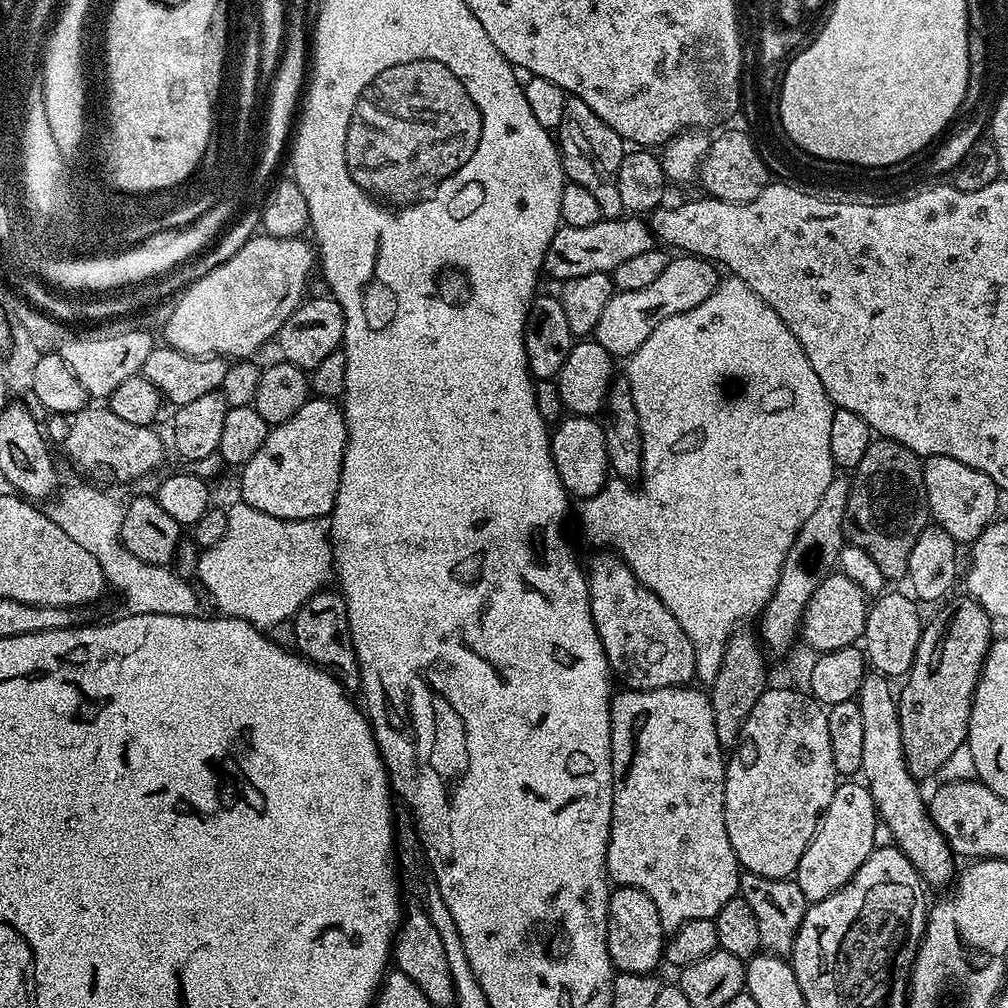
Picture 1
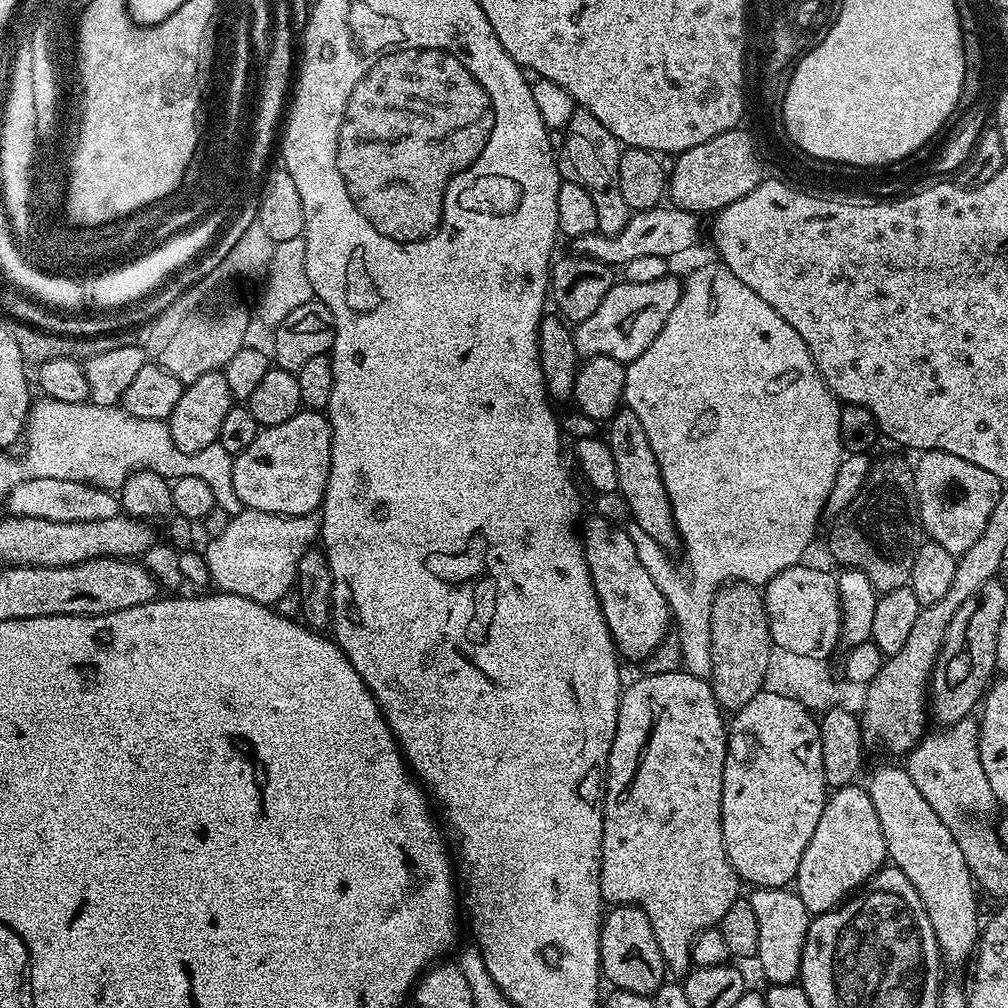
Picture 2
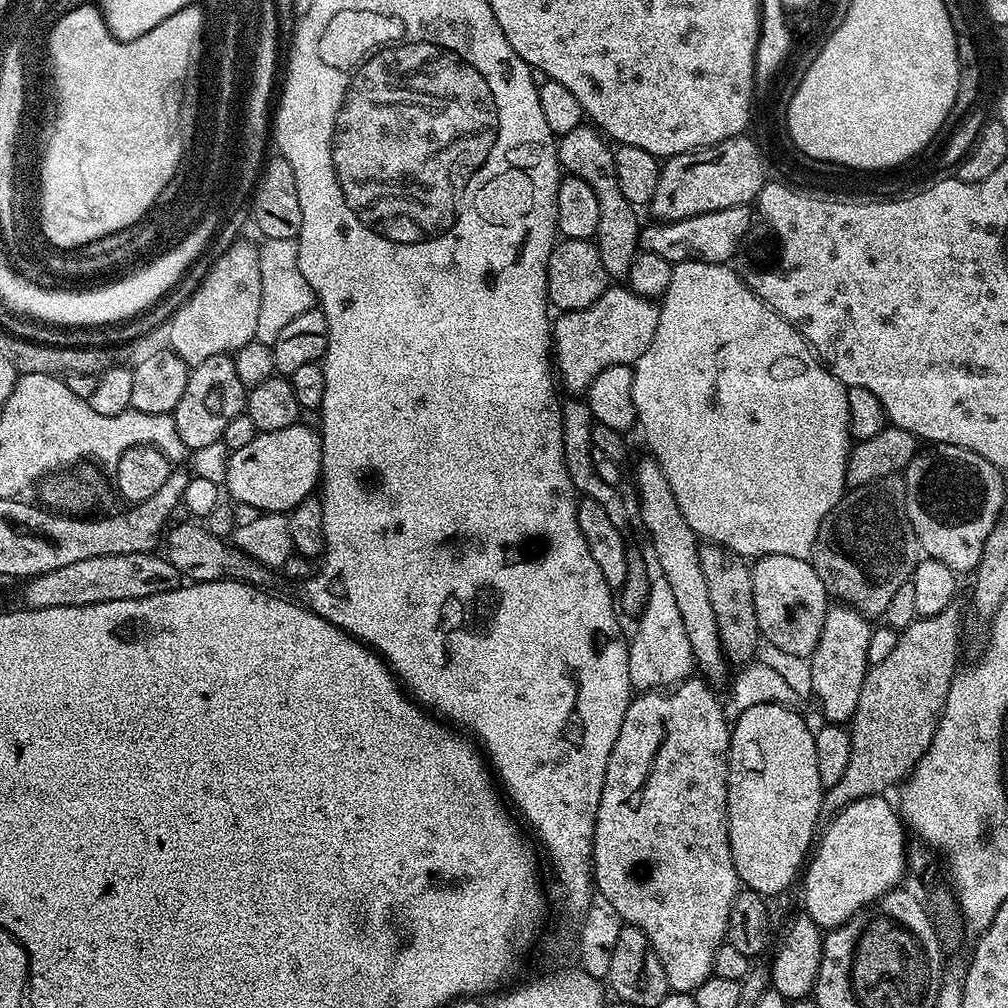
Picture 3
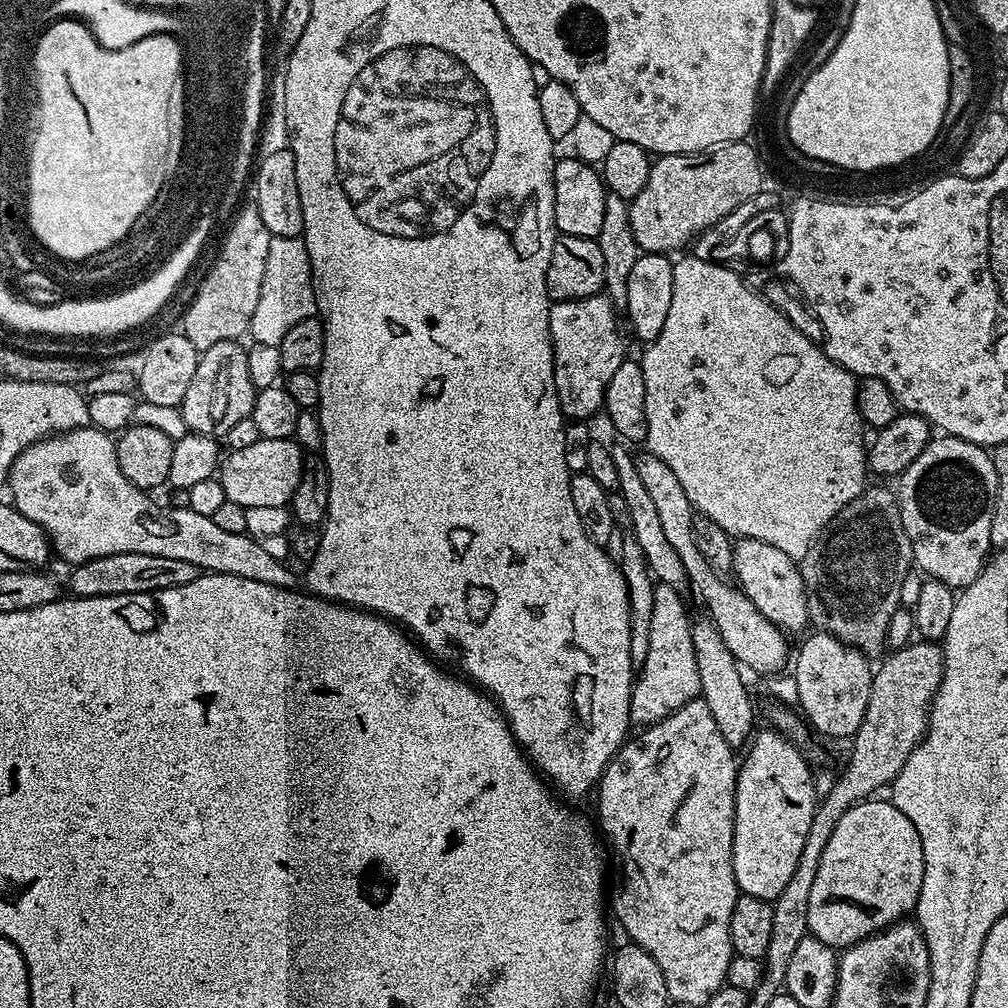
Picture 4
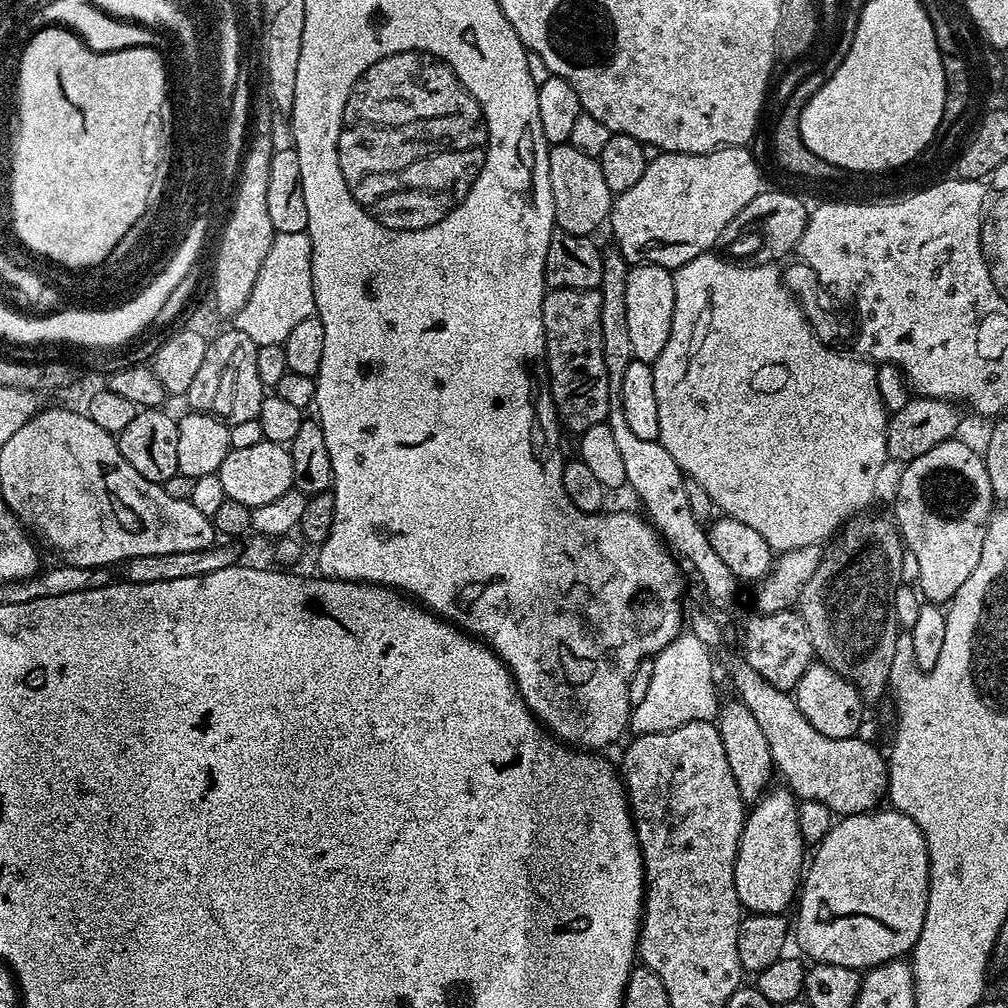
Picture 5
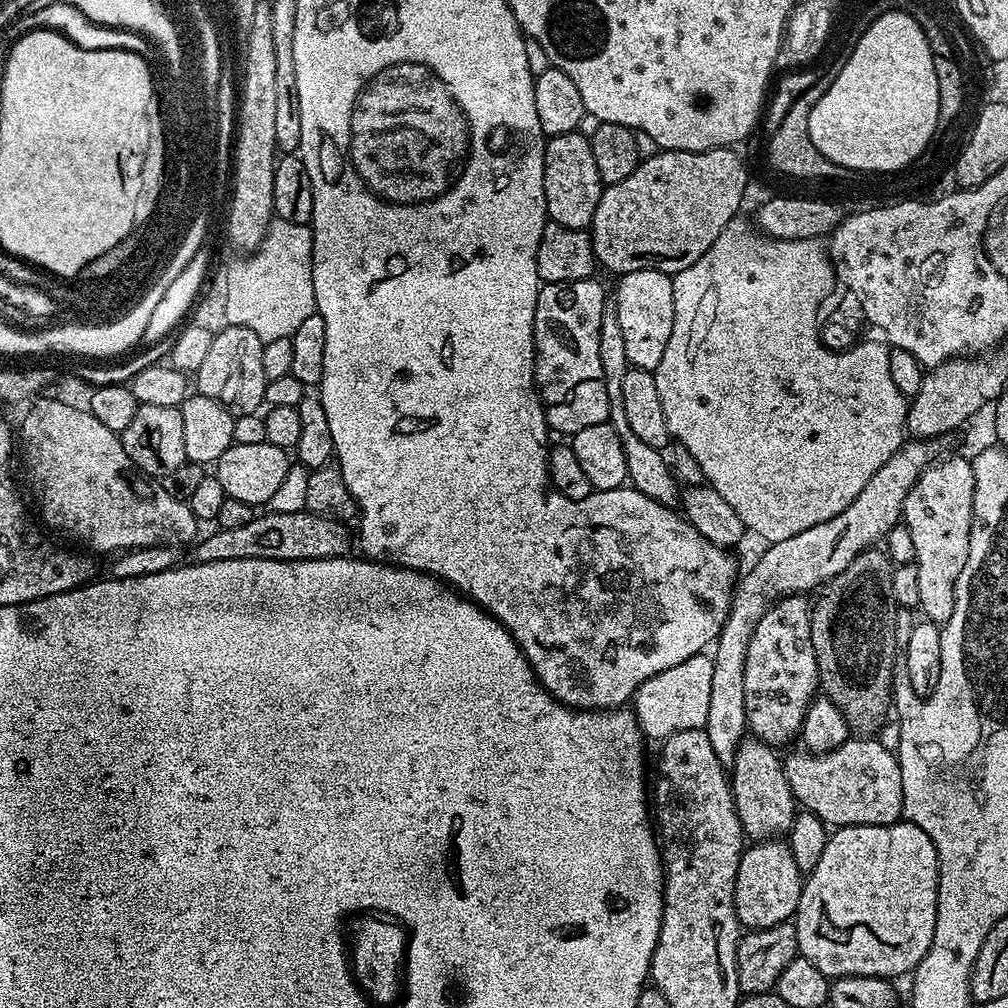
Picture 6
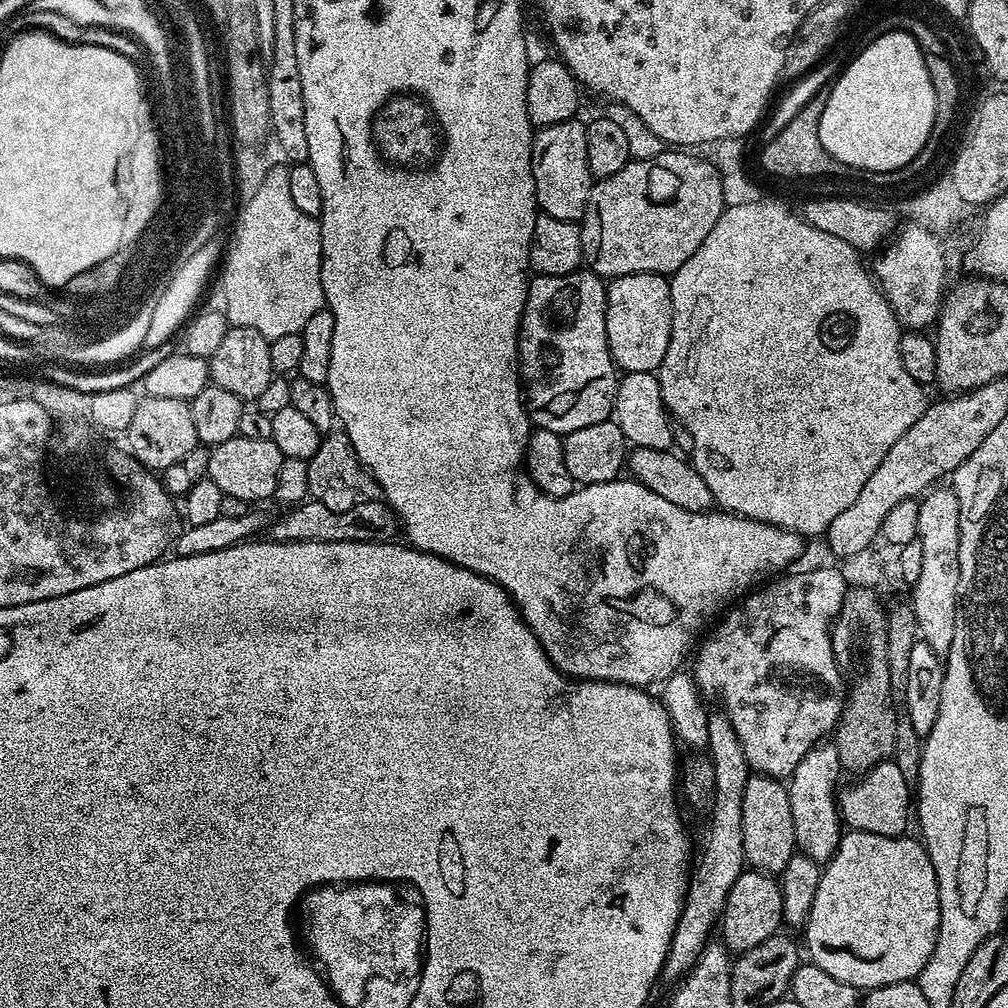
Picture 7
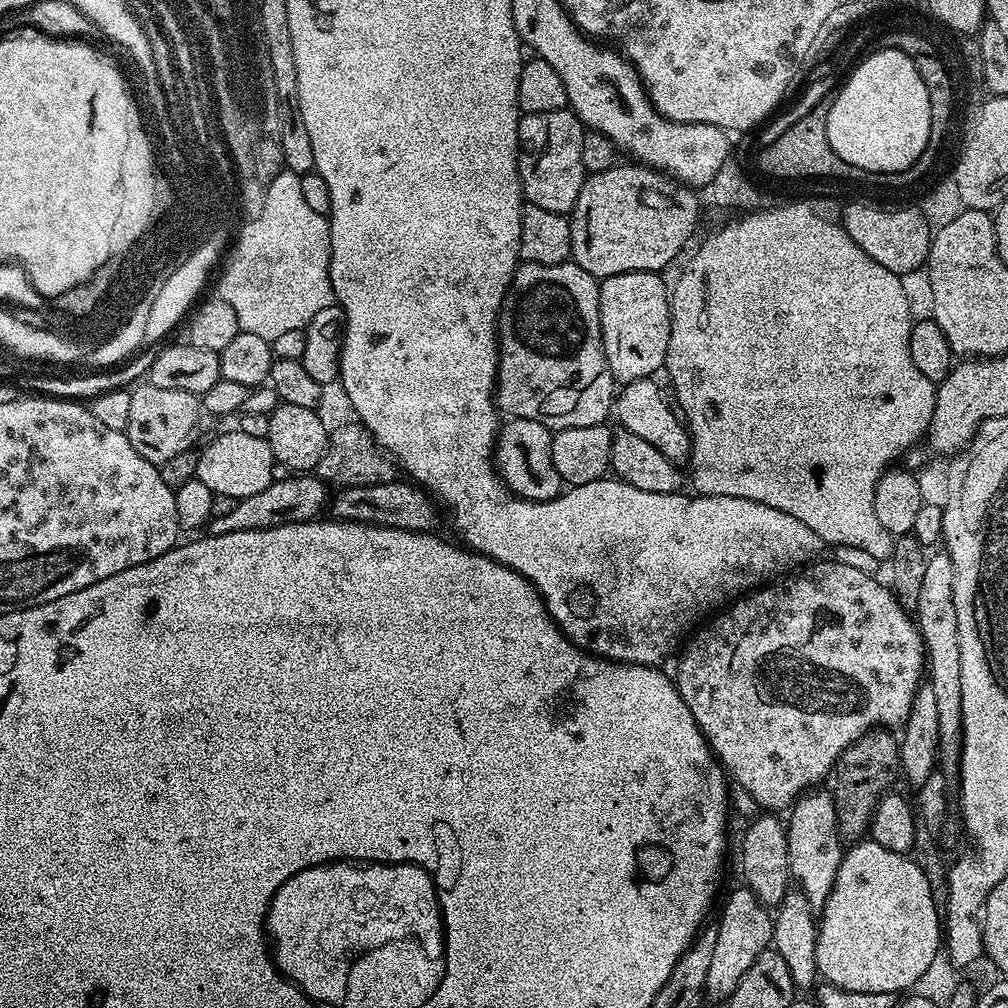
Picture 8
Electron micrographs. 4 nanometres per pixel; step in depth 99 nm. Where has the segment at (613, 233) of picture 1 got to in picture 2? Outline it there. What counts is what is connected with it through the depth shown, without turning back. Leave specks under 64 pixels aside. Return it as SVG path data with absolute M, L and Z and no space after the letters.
M675 206L664 207L633 211L626 226L622 226L622 230L618 230L618 234L613 236L598 231L580 236L571 241L571 251L577 256L585 256L609 266L622 266L634 258L643 258L646 254L658 254L665 258L680 256L699 242L701 217L695 212L687 212Z

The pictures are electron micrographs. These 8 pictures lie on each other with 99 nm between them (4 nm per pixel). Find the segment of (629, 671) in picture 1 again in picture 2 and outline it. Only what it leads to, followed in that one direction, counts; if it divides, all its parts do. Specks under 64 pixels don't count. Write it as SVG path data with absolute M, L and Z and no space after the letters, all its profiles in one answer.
M592 516L585 524L583 521L582 543L590 578L594 582L594 590L598 594L598 602L602 606L602 614L617 653L625 661L647 661L665 643L670 609L668 599L662 590L658 590L654 578L650 578L650 570L642 566L631 531L627 527L619 528L614 521L604 516Z

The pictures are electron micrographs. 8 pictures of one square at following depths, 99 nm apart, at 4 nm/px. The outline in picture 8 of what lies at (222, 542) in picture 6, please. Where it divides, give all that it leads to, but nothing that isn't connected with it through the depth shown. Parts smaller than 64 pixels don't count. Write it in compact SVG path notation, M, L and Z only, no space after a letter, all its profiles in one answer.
M400 478L381 485L345 487L336 493L338 493L336 498L334 496L330 502L330 512L332 508L331 515L338 520L349 520L355 524L377 524L379 528L397 528L398 530L407 530L407 532L432 532L435 524L440 520L439 514L436 513L437 501L415 483L405 482Z

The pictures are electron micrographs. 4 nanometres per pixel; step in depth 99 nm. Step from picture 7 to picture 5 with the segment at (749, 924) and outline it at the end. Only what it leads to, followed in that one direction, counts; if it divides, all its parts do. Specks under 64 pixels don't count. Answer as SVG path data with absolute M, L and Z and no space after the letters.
M787 787L775 788L765 791L764 795L747 809L742 838L736 855L734 886L738 890L741 909L752 914L757 912L762 914L787 913L789 911L787 908L791 904L793 907L797 899L798 889L802 884L802 873L806 868L806 852L804 856L806 843L798 826L798 800Z

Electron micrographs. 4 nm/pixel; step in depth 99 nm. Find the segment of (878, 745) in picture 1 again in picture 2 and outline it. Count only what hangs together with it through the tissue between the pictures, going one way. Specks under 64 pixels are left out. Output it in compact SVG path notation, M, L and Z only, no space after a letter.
M899 763L884 764L872 772L872 781L866 784L870 794L870 802L874 802L874 810L878 814L878 826L882 826L882 838L886 838L888 860L906 878L910 878L910 886L918 890L918 898L922 898L922 906L926 906L926 914L930 918L930 926L934 926L934 938L940 947L940 958L945 965L962 964L975 953L982 931L982 919L976 909L977 885L967 868L966 860L962 856L961 847L954 842L950 830L942 823L938 815L934 814L930 802L922 798L922 793L914 786L910 774Z

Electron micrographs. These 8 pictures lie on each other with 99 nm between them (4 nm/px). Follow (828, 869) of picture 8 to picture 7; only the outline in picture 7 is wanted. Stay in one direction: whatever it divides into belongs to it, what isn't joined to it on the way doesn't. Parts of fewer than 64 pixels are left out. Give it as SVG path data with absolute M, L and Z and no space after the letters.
M821 742L801 758L786 784L790 798L790 814L794 817L796 847L801 853L817 862L829 860L840 845L842 835L842 821L838 807L840 776L842 777L842 769L835 743Z

